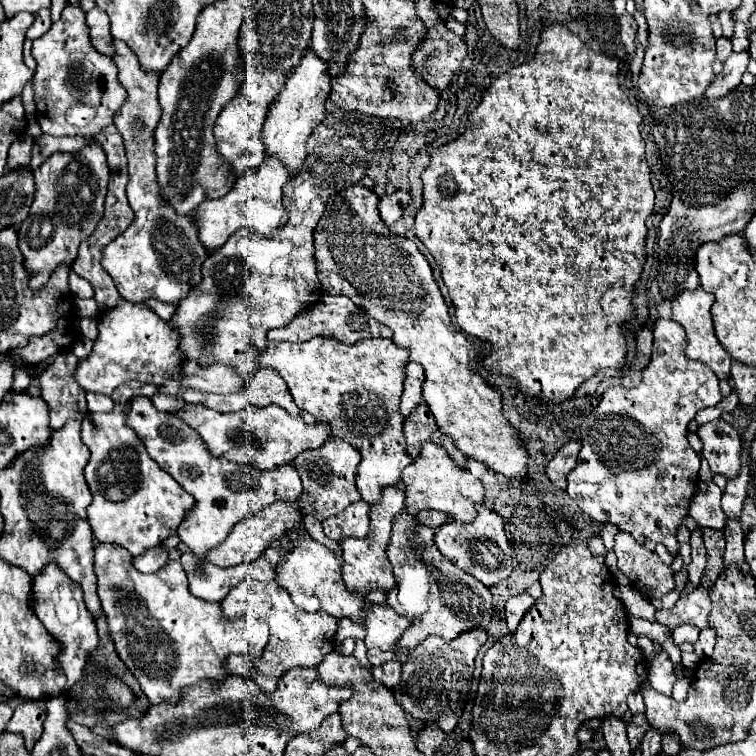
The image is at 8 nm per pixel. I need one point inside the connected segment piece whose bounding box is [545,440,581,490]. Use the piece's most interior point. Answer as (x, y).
(564, 461)

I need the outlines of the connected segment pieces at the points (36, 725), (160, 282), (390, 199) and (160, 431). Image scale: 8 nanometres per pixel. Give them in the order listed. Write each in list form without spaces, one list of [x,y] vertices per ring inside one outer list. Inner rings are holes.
[[[21,702],[13,718],[7,722],[7,732],[19,732],[25,736],[25,744],[35,744],[43,734],[43,722],[47,712],[37,702]]]
[[[113,40],[113,62],[119,70],[119,82],[127,90],[123,108],[115,116],[117,130],[123,136],[127,160],[129,160],[129,184],[127,196],[135,212],[133,224],[117,236],[111,244],[103,248],[101,264],[105,272],[113,278],[121,298],[127,302],[141,302],[145,298],[155,298],[161,302],[177,304],[185,298],[193,286],[201,280],[201,264],[207,258],[205,248],[197,240],[197,226],[191,216],[175,214],[169,204],[159,196],[159,186],[155,178],[155,152],[153,152],[153,130],[161,118],[161,106],[157,100],[157,74],[147,74],[139,68],[137,56],[127,48],[125,42]]]
[[[393,192],[393,194],[381,196],[381,202],[379,202],[381,220],[387,226],[393,226],[403,216],[403,208],[407,206],[407,200],[409,200],[407,192]]]
[[[145,396],[131,400],[127,426],[135,430],[139,440],[145,444],[149,456],[195,498],[193,508],[179,524],[177,536],[189,546],[191,554],[199,562],[207,560],[207,554],[227,538],[229,530],[239,520],[261,512],[265,506],[277,500],[295,502],[303,492],[299,474],[293,464],[283,464],[281,468],[273,470],[257,470],[249,464],[233,464],[221,458],[213,458],[205,444],[199,440],[197,432],[171,416],[171,412],[155,410],[151,400]]]

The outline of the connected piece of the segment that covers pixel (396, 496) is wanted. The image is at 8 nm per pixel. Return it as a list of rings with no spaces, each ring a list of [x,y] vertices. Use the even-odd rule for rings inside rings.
[[[389,486],[383,492],[383,500],[379,506],[373,508],[373,526],[369,530],[369,536],[359,540],[359,538],[345,538],[341,542],[343,548],[342,578],[345,586],[349,590],[359,592],[361,596],[367,596],[371,590],[383,590],[383,592],[391,592],[395,586],[395,578],[393,578],[393,570],[391,570],[391,562],[387,560],[385,554],[385,546],[389,542],[391,536],[391,526],[393,526],[393,518],[403,510],[405,502],[405,494],[397,488],[397,486]]]

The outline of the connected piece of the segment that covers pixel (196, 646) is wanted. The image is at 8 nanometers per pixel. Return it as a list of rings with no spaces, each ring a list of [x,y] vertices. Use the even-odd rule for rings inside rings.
[[[95,540],[95,576],[97,576],[97,592],[101,598],[103,612],[109,624],[109,636],[115,644],[115,652],[125,662],[125,666],[139,680],[141,690],[149,698],[151,704],[159,702],[177,702],[181,688],[197,684],[203,678],[223,680],[227,672],[223,670],[223,662],[229,654],[249,654],[259,656],[269,638],[267,624],[257,618],[245,618],[239,622],[225,620],[217,602],[205,602],[195,598],[187,590],[187,576],[179,562],[169,560],[165,568],[155,574],[141,574],[133,568],[133,556],[117,546],[117,544],[101,544]]]

